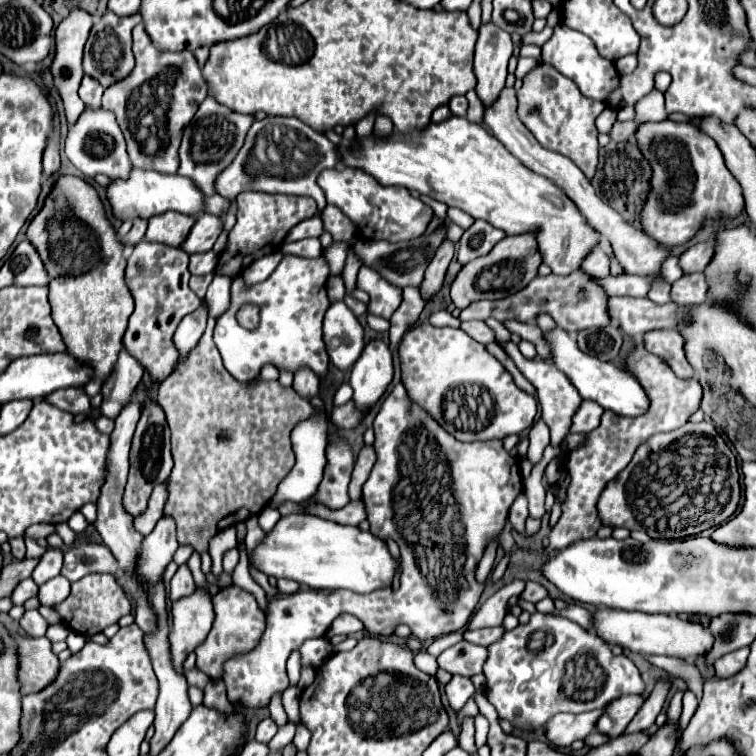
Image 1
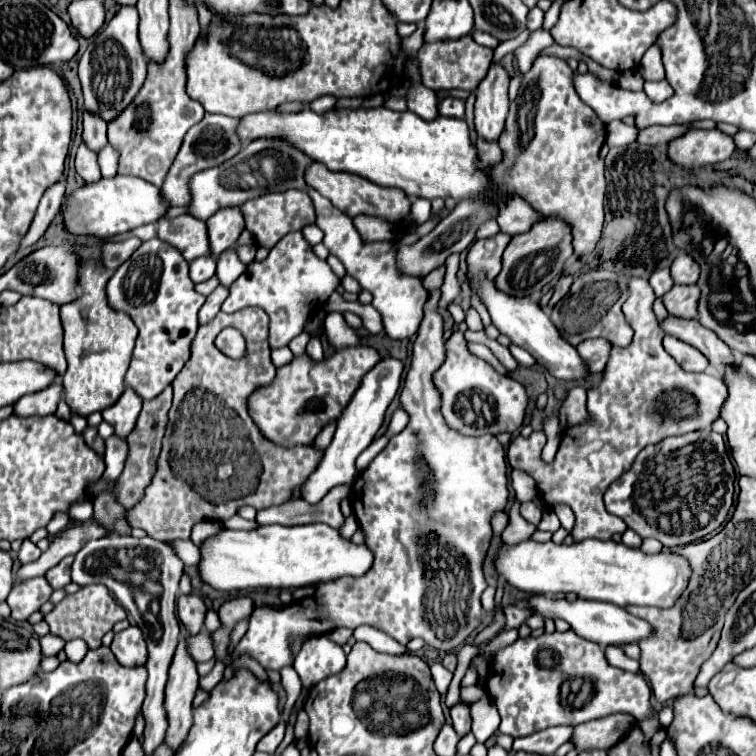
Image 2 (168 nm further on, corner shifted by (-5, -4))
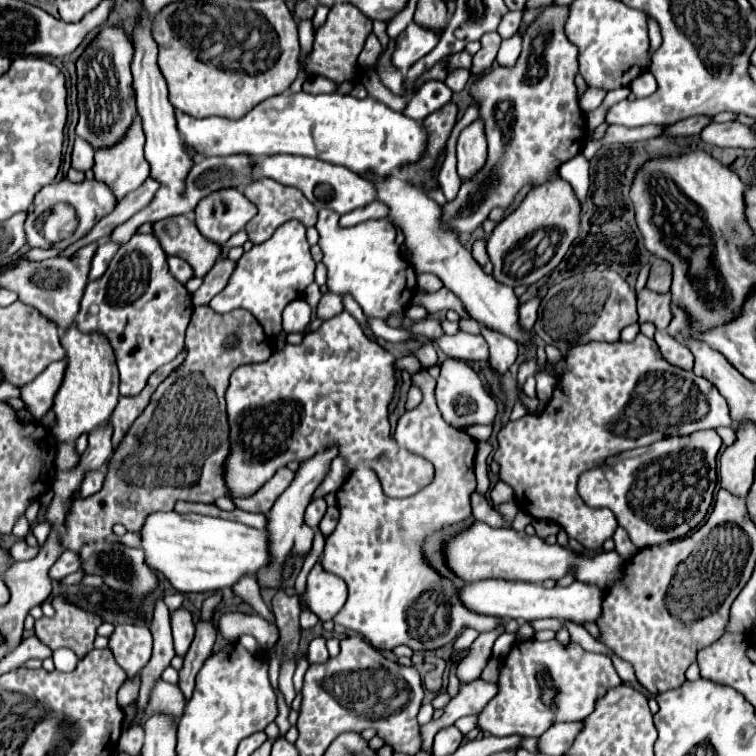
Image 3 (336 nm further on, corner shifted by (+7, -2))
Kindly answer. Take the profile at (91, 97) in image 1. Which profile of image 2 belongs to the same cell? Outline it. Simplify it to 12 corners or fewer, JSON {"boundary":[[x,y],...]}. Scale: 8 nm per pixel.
{"boundary":[[84,114],[84,144],[92,152],[106,146],[106,124]]}

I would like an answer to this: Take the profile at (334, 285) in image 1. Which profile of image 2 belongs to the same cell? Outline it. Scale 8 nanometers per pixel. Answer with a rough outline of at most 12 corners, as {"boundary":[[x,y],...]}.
{"boundary":[[303,332],[288,346],[295,357],[306,351],[310,334]]}

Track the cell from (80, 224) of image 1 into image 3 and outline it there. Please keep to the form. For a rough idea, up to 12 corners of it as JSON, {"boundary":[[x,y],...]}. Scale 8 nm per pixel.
{"boundary":[[70,326],[66,372],[52,406],[58,442],[110,420],[114,350],[102,332]]}

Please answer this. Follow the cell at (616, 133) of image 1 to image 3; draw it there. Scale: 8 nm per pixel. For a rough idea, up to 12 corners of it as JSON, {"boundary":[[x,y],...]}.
{"boundary":[[692,116],[664,128],[664,136],[692,136],[710,124],[708,116]]}

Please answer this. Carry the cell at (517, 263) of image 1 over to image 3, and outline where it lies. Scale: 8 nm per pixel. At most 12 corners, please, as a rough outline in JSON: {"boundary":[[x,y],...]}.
{"boundary":[[556,178],[488,238],[492,276],[530,286],[578,234],[580,202]]}

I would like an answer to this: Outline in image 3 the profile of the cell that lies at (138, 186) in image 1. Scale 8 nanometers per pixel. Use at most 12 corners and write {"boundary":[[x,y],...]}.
{"boundary":[[68,178],[36,194],[26,220],[28,244],[48,248],[34,222],[58,202],[74,206],[80,224],[64,248],[118,206],[106,182]]}

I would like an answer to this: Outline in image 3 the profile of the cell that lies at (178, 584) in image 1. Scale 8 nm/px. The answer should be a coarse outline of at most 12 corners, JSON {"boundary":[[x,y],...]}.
{"boundary":[[184,606],[170,612],[174,650],[184,656],[194,636],[192,614]]}

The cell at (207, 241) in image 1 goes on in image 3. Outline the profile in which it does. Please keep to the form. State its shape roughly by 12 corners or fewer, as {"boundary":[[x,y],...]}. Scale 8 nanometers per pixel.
{"boundary":[[240,190],[206,196],[194,210],[202,236],[220,246],[256,206]]}

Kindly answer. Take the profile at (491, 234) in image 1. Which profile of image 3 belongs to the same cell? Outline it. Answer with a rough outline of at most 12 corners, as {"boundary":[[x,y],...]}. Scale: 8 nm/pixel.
{"boundary":[[476,240],[472,246],[474,260],[492,272],[492,262],[486,254],[486,240]]}

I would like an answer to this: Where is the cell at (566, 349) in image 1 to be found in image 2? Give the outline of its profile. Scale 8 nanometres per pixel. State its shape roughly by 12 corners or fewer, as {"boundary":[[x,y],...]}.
{"boundary":[[470,274],[498,332],[554,378],[578,382],[586,364],[528,296]]}

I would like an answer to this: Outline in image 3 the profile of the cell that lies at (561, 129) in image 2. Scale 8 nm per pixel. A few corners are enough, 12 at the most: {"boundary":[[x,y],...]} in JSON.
{"boundary":[[544,8],[512,68],[480,76],[488,158],[442,206],[474,232],[588,136],[576,46]]}

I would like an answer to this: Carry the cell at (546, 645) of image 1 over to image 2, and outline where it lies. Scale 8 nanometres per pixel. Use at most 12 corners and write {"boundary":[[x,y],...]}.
{"boundary":[[572,630],[500,650],[488,692],[513,738],[652,714],[644,676]]}

